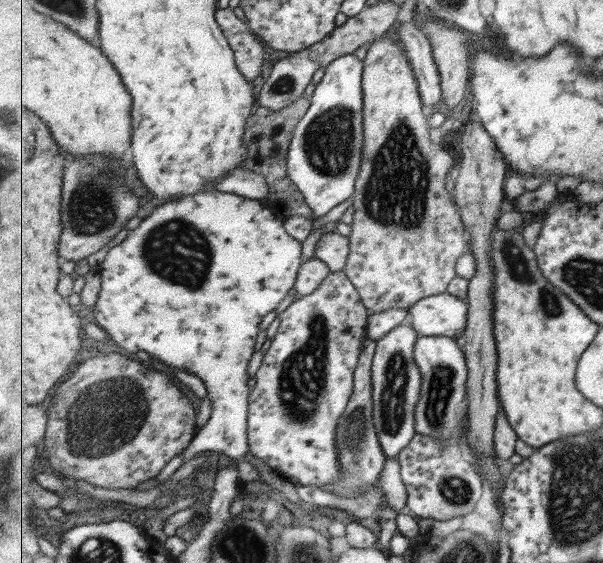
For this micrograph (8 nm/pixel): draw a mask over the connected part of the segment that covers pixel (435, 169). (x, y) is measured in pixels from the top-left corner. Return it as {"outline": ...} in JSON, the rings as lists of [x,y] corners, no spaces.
{"outline":[[[396,28],[389,30],[379,40],[373,40],[368,48],[364,59],[364,73],[362,77],[362,88],[364,91],[364,133],[365,145],[363,145],[362,173],[359,175],[356,193],[354,194],[352,203],[355,209],[355,221],[351,226],[350,254],[347,261],[345,271],[355,287],[359,290],[363,304],[369,311],[381,312],[387,309],[410,309],[422,301],[425,297],[440,294],[447,291],[449,283],[457,277],[455,273],[455,265],[457,261],[463,257],[463,253],[468,248],[468,237],[466,226],[462,218],[462,213],[458,210],[456,203],[453,203],[453,196],[450,193],[447,182],[447,173],[456,171],[455,159],[451,153],[445,151],[445,147],[439,147],[439,144],[433,143],[431,139],[431,131],[429,131],[429,119],[423,113],[422,94],[419,89],[419,82],[413,72],[413,66],[409,62],[409,56],[405,52],[405,44],[397,39],[395,33]]]}

